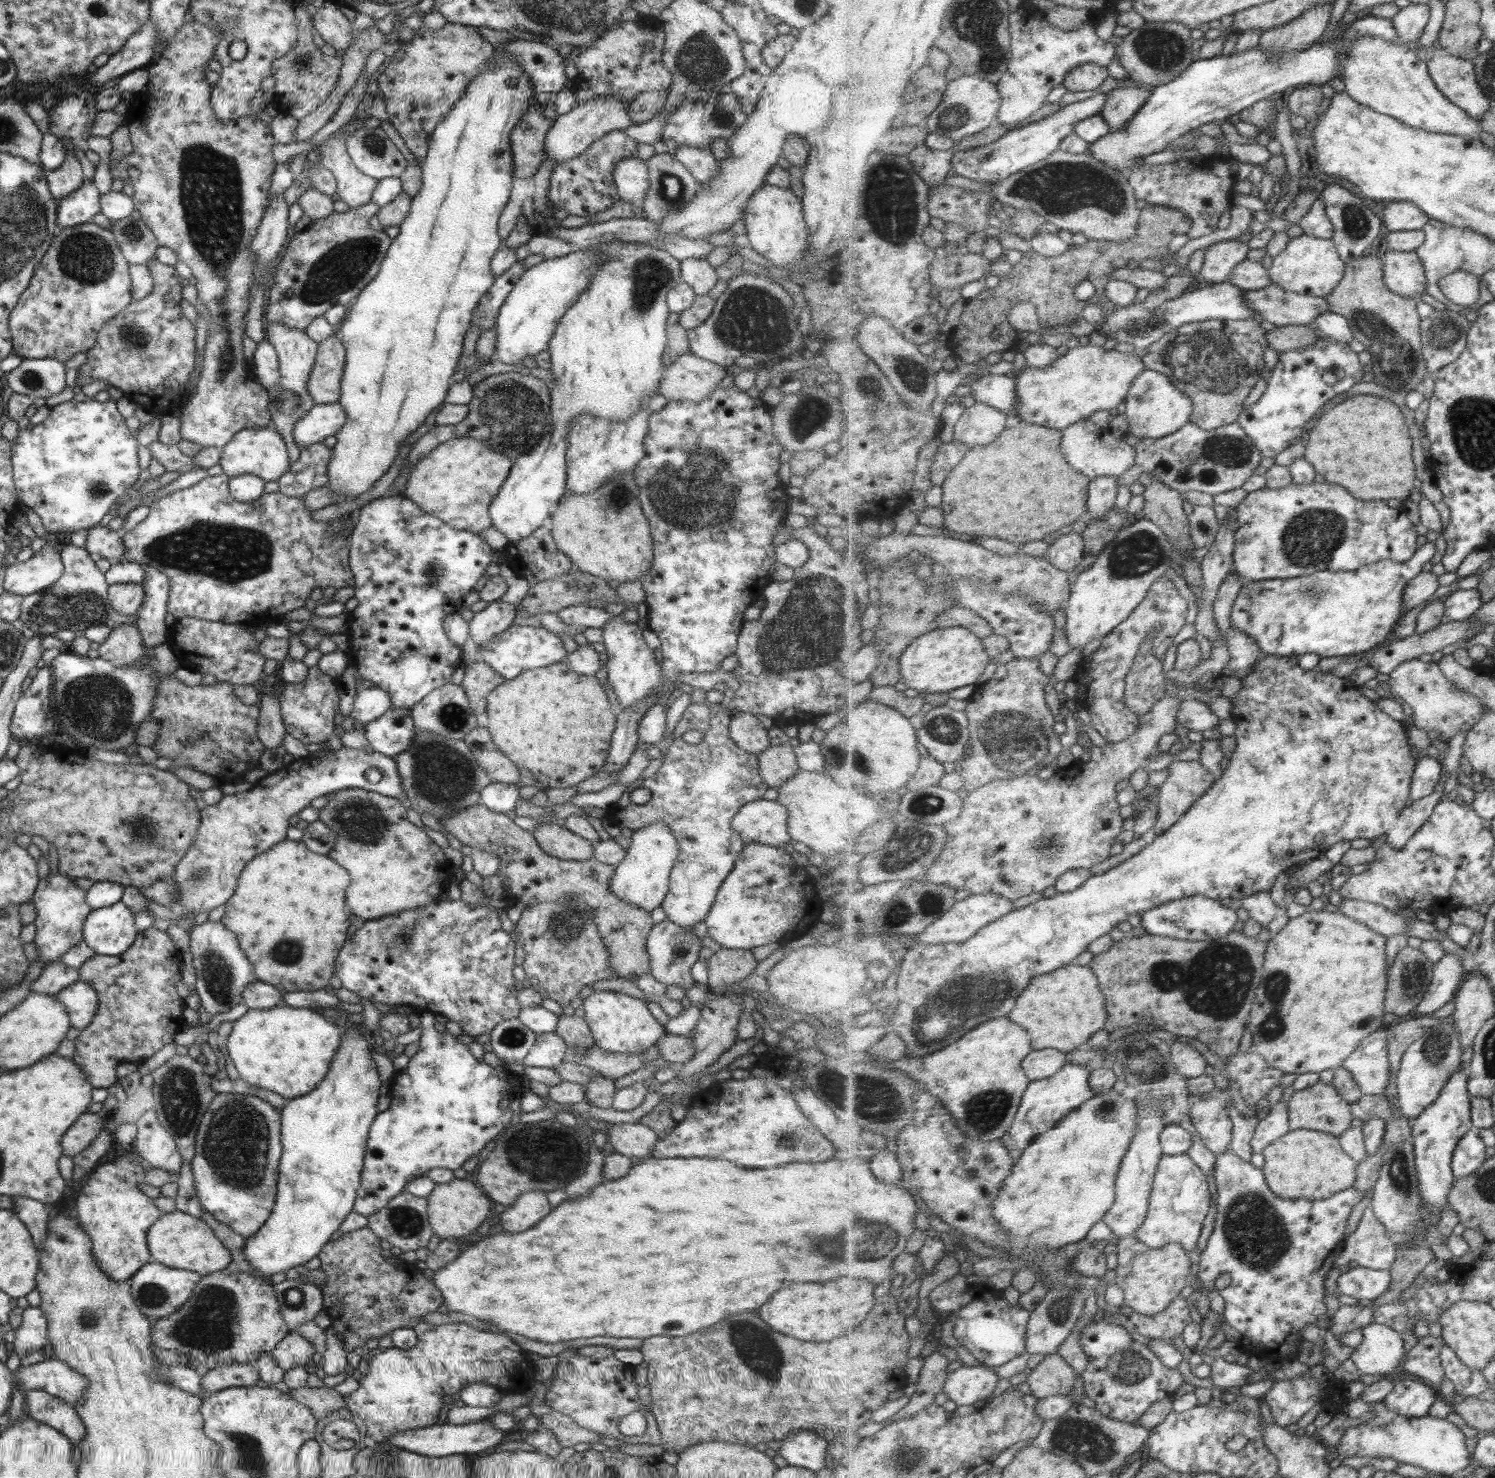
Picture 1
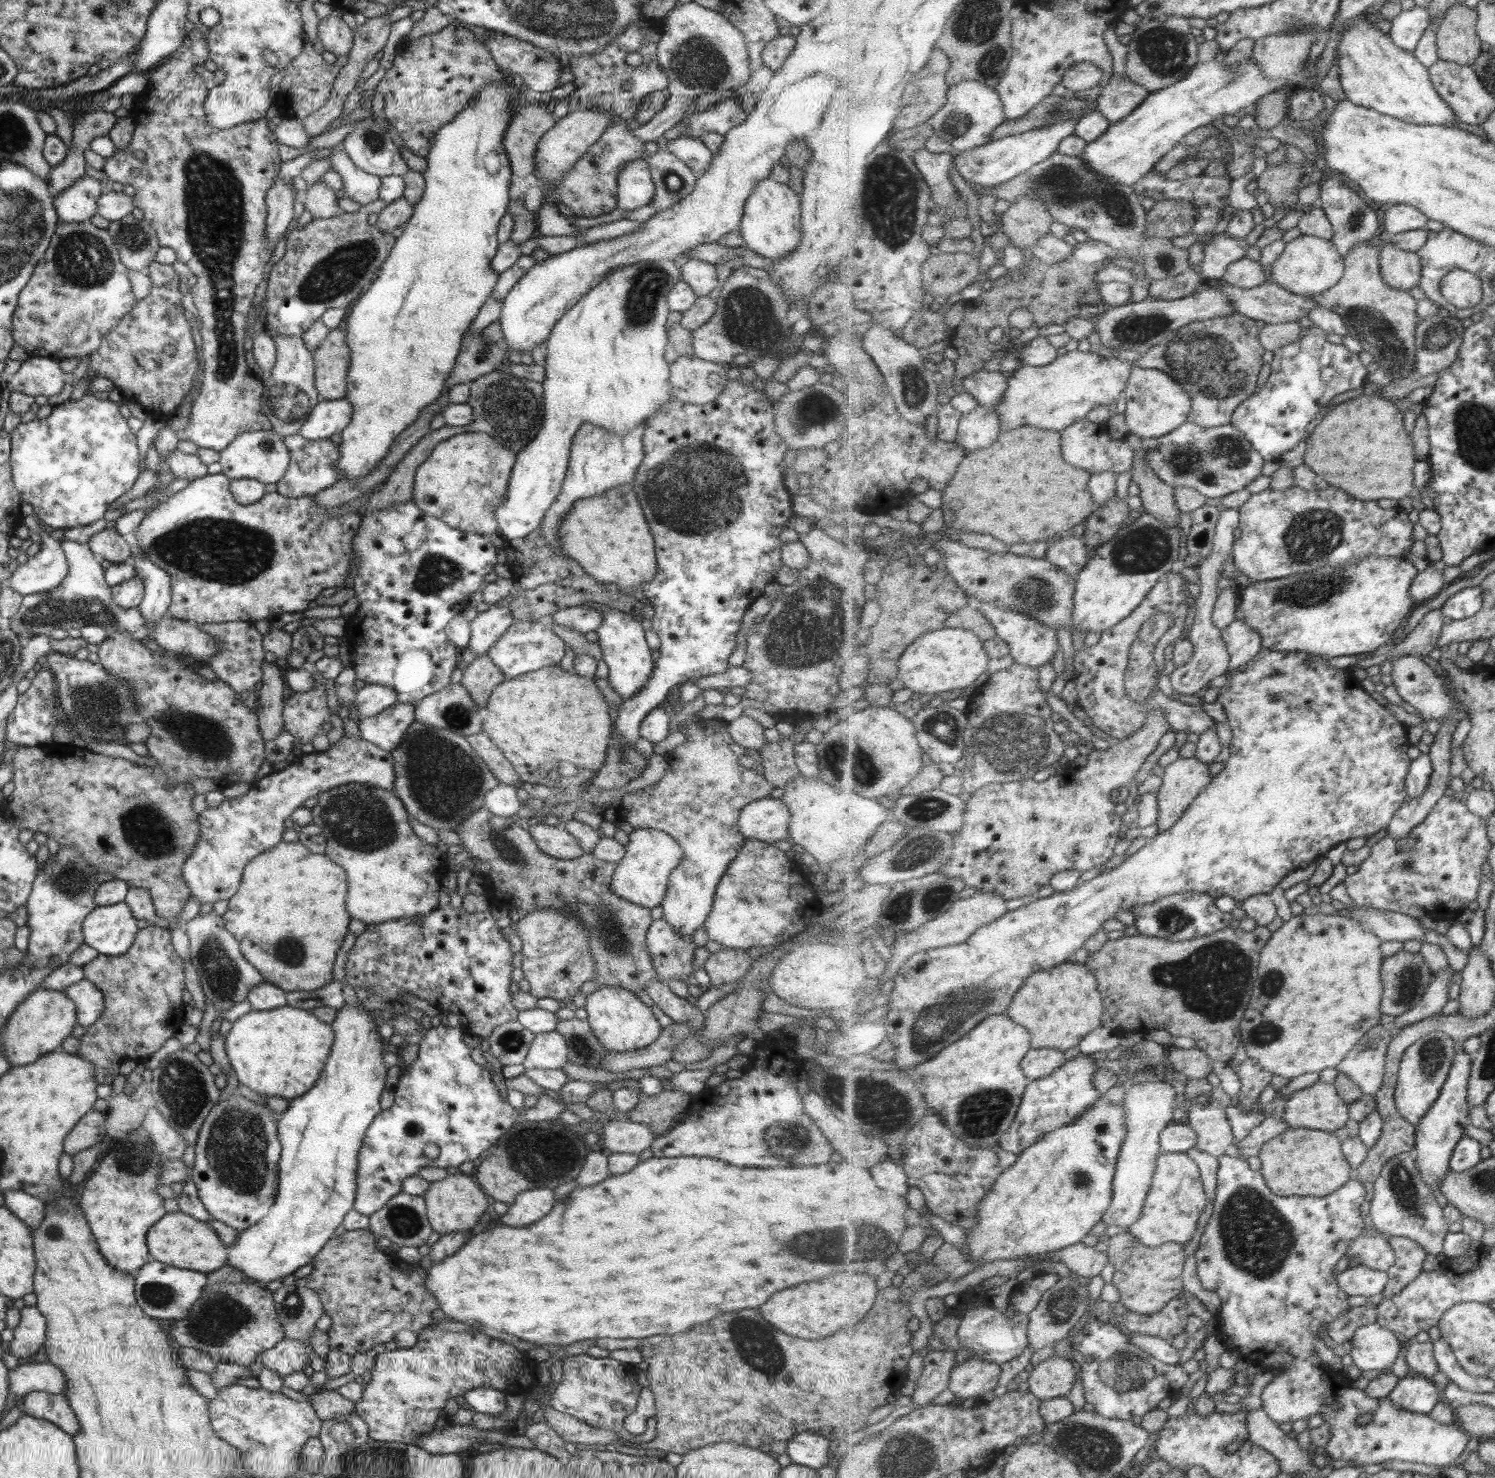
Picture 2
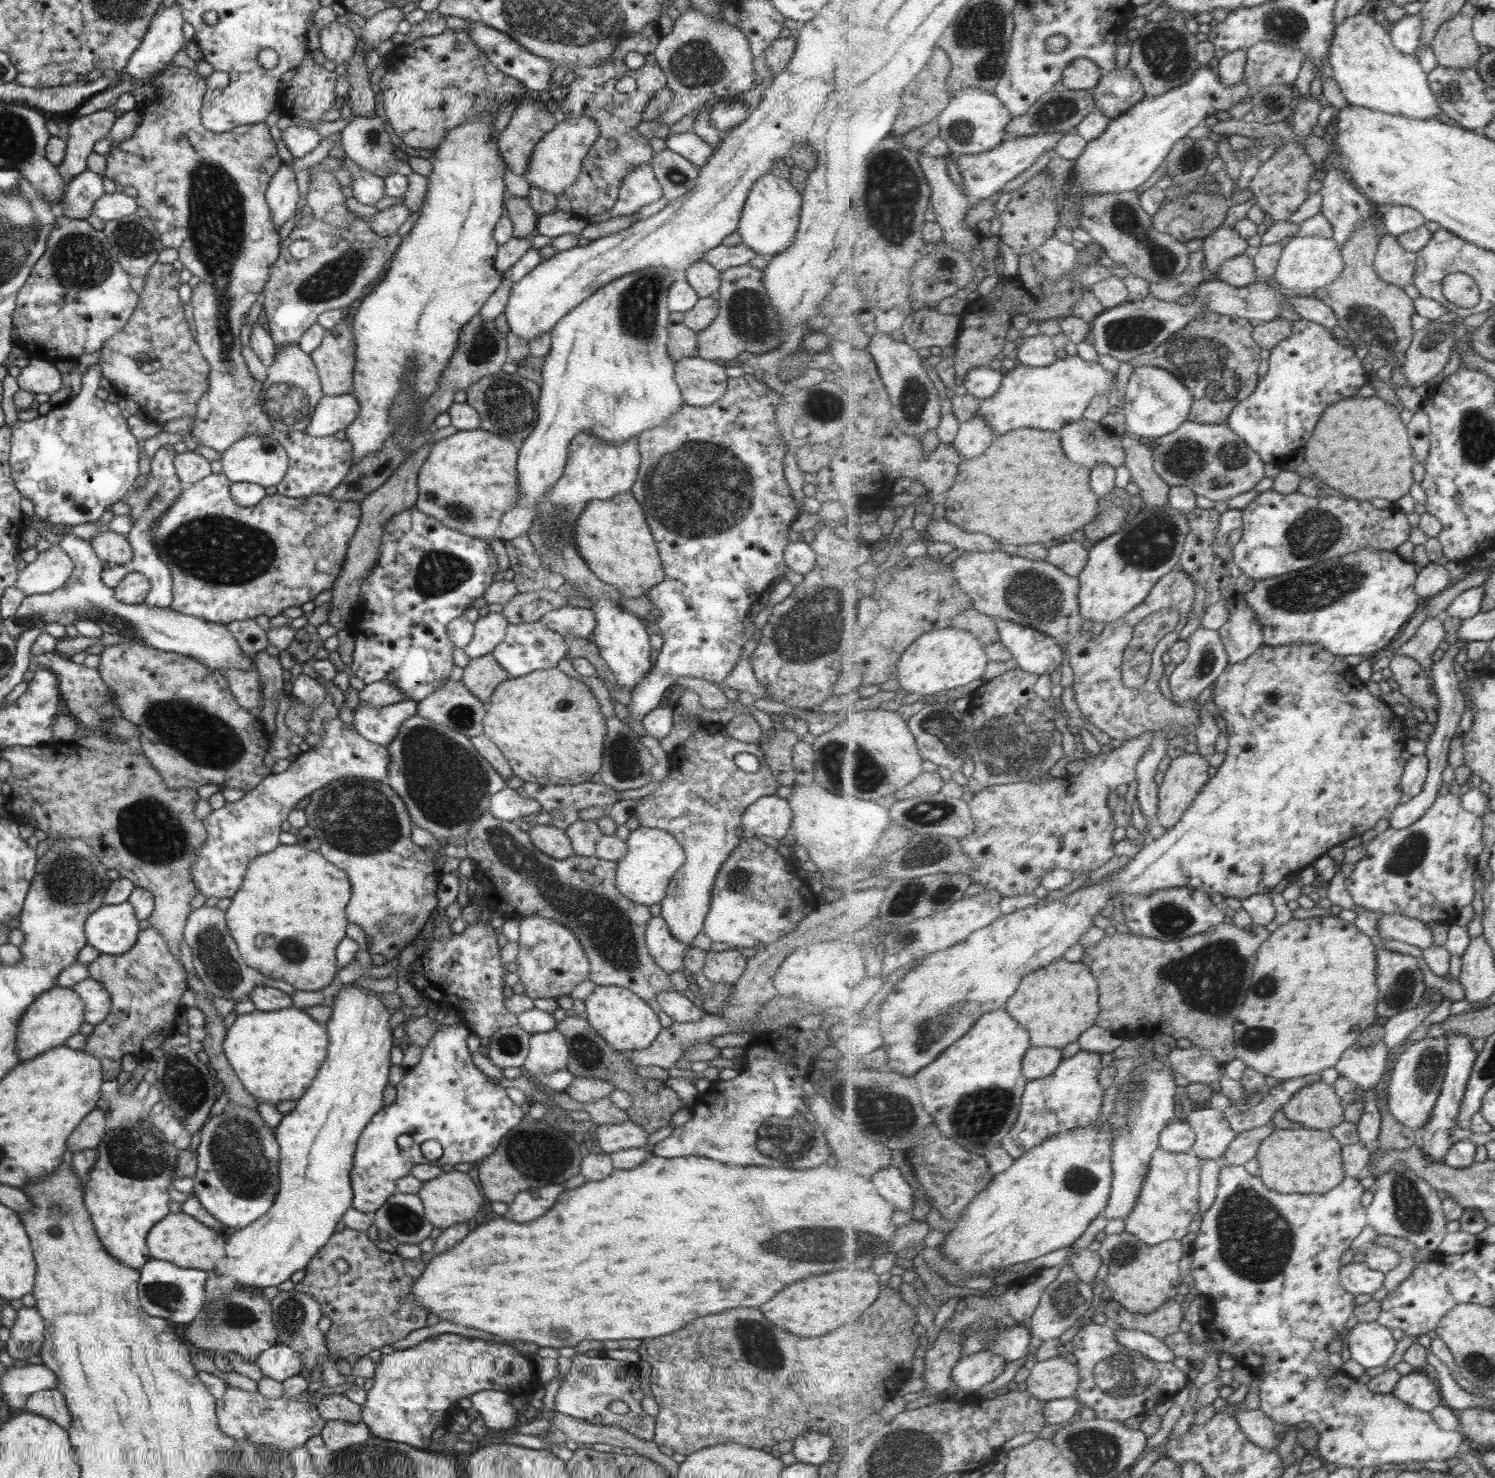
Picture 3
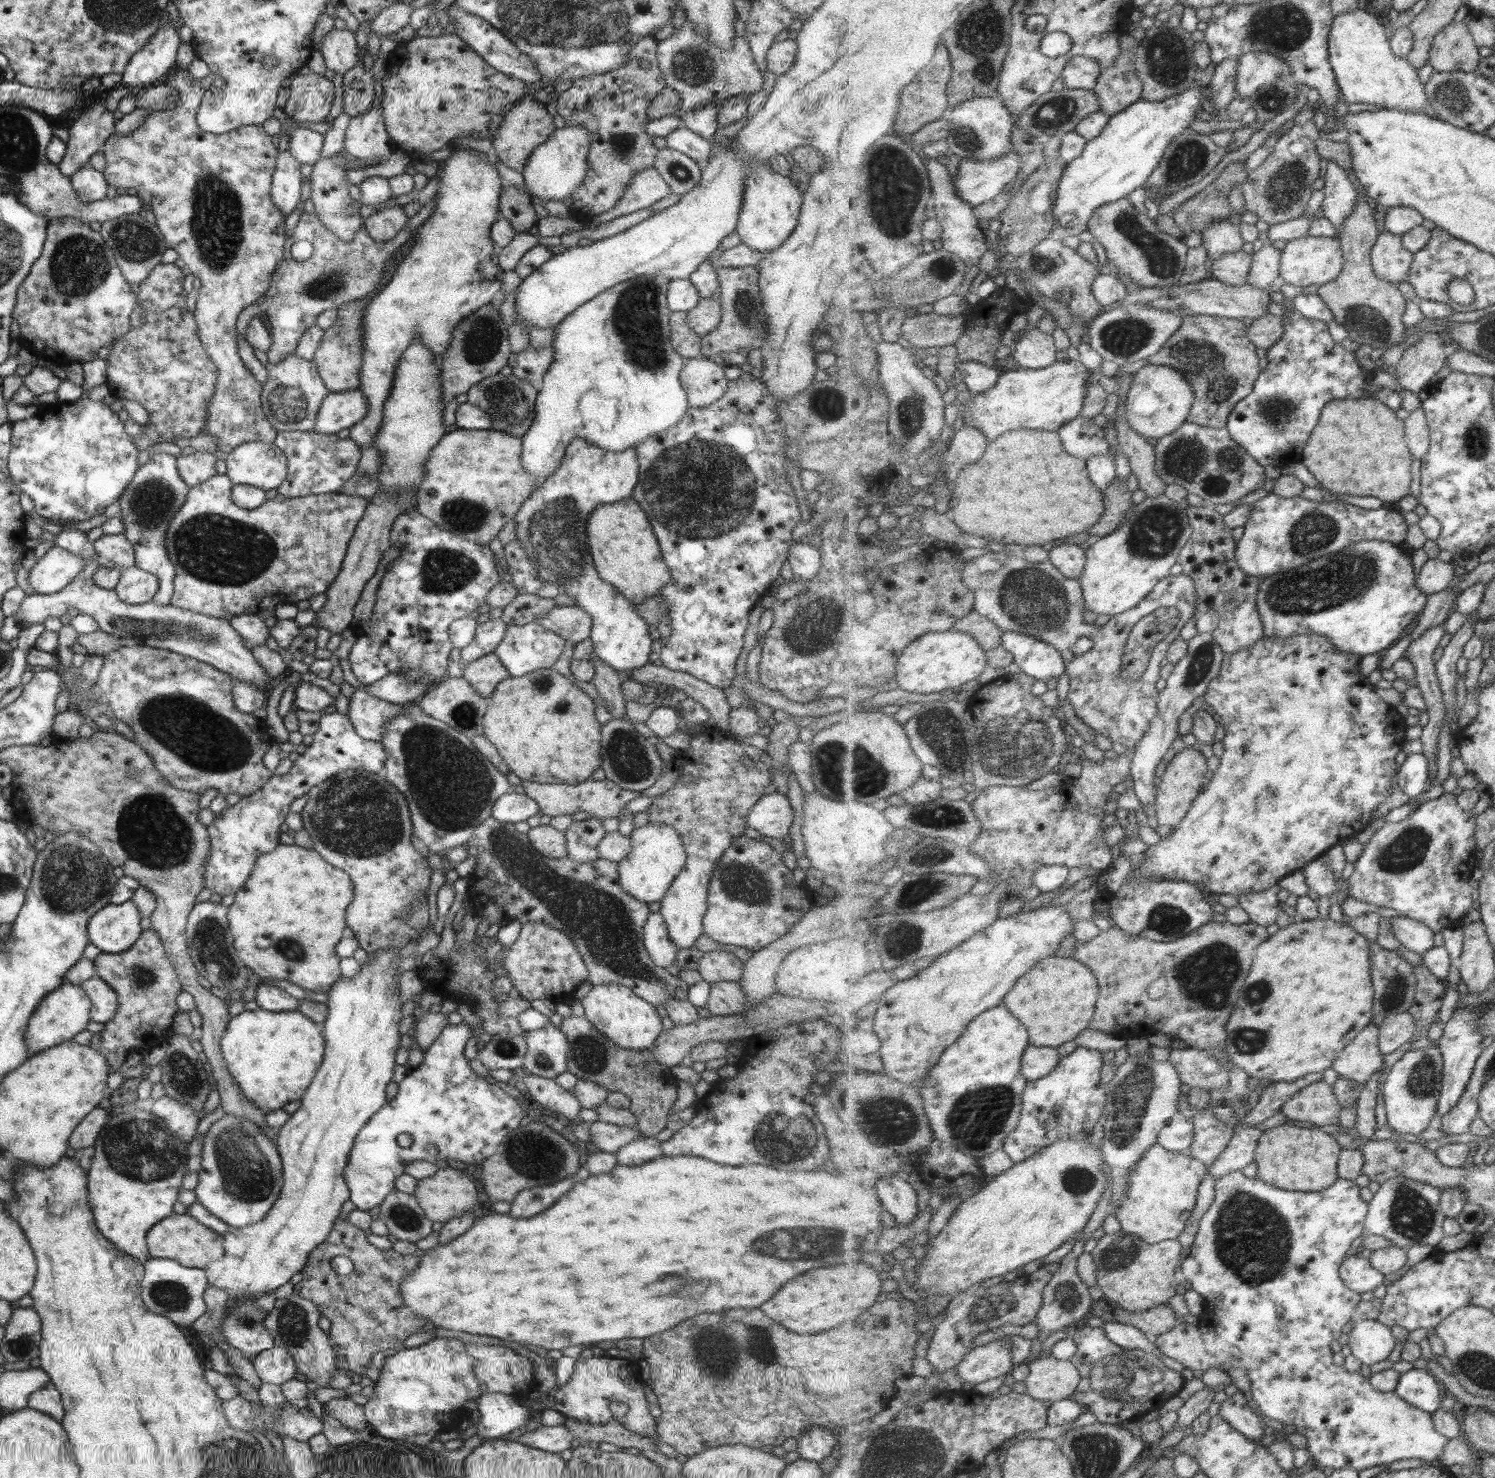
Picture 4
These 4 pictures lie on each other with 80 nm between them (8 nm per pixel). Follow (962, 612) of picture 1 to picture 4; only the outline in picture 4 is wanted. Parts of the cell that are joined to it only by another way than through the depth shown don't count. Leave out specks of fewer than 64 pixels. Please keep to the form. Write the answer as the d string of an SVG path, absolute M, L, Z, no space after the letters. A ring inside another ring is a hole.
M975 610L958 620L953 629L973 635L986 652L1001 647L1005 633L996 622Z

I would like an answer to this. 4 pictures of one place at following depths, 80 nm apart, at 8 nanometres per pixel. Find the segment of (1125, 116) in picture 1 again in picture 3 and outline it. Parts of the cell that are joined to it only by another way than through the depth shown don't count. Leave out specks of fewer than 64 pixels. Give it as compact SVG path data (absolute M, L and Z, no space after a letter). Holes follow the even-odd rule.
M1126 66L1113 70L1100 81L1093 93L1096 110L1110 119L1121 117L1146 97L1142 82Z

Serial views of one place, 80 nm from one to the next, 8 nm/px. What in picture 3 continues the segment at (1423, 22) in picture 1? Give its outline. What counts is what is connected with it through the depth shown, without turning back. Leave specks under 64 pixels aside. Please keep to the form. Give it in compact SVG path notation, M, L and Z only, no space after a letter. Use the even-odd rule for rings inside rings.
M1420 11L1415 15L1406 14L1400 22L1388 25L1390 36L1399 51L1414 55L1423 36L1423 20Z

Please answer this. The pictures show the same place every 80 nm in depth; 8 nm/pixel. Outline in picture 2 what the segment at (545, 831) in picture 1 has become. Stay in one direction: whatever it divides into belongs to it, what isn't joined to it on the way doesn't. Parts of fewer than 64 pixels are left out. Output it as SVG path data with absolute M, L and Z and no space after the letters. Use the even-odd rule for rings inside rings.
M537 823L530 826L527 831L537 848L551 858L572 859L584 854L575 838L564 829L563 825Z

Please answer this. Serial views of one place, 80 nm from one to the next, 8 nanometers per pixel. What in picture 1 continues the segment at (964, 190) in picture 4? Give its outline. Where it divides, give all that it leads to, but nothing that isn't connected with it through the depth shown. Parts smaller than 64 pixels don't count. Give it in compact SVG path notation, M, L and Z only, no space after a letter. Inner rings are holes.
M1097 94L1089 99L1069 104L1061 110L1050 114L1047 118L1042 118L1037 122L1032 122L1027 126L1013 128L1005 136L999 138L991 144L977 147L968 151L954 153L951 166L956 175L969 178L981 183L995 183L1003 181L1011 175L1018 174L1026 170L1029 166L1038 164L1049 158L1060 148L1061 141L1075 132L1076 126L1086 118L1099 115L1107 106L1109 94Z

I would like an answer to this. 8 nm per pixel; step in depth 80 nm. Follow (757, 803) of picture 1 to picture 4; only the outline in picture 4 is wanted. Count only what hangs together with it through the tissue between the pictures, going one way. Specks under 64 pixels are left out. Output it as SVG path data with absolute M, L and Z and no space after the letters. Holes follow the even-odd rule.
M765 793L746 816L746 826L762 836L786 842L793 813L785 795Z

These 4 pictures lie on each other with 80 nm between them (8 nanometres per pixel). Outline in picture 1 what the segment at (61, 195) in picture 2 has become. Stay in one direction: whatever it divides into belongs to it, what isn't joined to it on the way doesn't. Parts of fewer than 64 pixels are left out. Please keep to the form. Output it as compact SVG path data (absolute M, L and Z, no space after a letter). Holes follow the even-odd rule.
M83 180L79 188L56 201L56 225L59 229L90 222L100 212L100 194L92 181Z

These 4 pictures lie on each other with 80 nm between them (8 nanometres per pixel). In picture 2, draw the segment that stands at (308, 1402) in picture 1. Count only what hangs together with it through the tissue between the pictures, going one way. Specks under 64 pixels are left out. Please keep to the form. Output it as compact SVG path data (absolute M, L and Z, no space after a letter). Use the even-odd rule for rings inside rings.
M321 1390L306 1396L315 1414L323 1421L331 1423L344 1420L354 1410L354 1402L342 1397L337 1390Z

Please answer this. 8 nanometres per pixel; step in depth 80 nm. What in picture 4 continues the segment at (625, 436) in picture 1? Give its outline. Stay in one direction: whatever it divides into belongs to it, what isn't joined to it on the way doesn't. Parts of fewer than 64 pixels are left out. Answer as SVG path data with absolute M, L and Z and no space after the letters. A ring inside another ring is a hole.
M574 438L566 446L563 456L555 470L544 478L544 481L529 495L529 498L519 507L515 514L515 537L519 541L519 547L523 549L525 558L533 565L533 571L537 571L537 577L550 586L559 587L557 594L567 594L575 600L575 604L591 617L589 638L592 642L591 652L595 654L605 665L613 670L629 670L645 666L651 660L652 638L647 631L648 623L641 618L634 609L634 604L623 597L613 586L599 579L595 572L589 548L585 544L585 525L591 513L599 505L611 505L624 498L630 498L630 494L638 479L638 462L636 448L628 448L623 452L607 452L601 450L583 438Z

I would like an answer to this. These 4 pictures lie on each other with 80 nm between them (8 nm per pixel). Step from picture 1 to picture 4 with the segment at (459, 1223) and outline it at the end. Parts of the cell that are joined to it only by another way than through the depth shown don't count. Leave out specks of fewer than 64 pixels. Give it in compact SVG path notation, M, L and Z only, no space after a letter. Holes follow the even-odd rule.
M445 1167L416 1182L412 1195L424 1215L442 1224L468 1211L477 1203L475 1184L463 1170Z

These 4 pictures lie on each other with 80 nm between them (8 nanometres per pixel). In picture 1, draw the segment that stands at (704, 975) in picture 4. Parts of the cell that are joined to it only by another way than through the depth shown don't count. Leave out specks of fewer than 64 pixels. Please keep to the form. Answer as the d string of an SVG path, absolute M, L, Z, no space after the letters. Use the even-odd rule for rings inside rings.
M714 948L713 954L705 961L708 970L706 990L712 995L718 996L730 993L729 986L739 983L746 978L757 964L757 961L753 959L753 955L751 955L750 951L745 949Z

